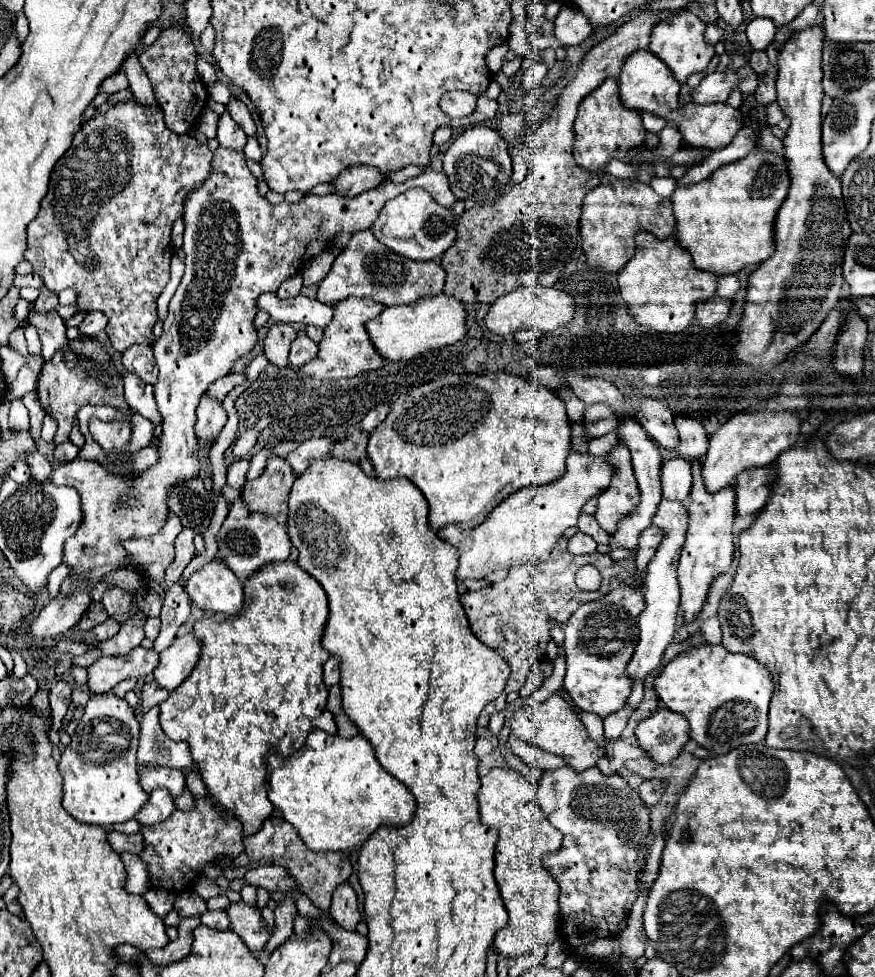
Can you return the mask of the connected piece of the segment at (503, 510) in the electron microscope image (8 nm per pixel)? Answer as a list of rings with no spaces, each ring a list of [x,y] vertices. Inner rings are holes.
[[[571,451],[567,457],[567,471],[561,479],[543,485],[543,487],[527,487],[527,489],[519,489],[517,493],[509,495],[501,505],[497,505],[493,509],[493,513],[485,519],[485,523],[481,523],[475,529],[459,529],[457,525],[447,525],[443,529],[437,531],[439,539],[451,543],[457,551],[459,551],[459,569],[457,569],[457,579],[483,579],[485,575],[489,575],[491,571],[503,569],[503,567],[511,567],[511,565],[519,565],[519,563],[533,563],[533,561],[545,561],[549,557],[549,553],[553,551],[553,547],[557,545],[557,541],[563,537],[565,529],[577,525],[579,513],[583,509],[583,505],[595,497],[597,493],[603,493],[609,483],[611,483],[611,473],[613,473],[613,465],[609,463],[609,455],[589,455],[589,453],[577,453]]]

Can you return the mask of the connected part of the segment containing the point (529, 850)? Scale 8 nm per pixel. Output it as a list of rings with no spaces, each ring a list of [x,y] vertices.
[[[491,769],[485,777],[481,777],[477,801],[481,823],[499,831],[493,875],[509,913],[509,923],[497,933],[493,949],[499,959],[519,957],[541,945],[553,943],[559,935],[557,885],[549,881],[549,873],[545,873],[541,857],[545,853],[559,851],[563,835],[549,823],[541,805],[537,805],[535,785],[517,771]]]

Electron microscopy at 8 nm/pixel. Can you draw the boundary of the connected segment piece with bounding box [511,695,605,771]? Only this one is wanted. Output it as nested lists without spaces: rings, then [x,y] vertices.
[[[553,695],[549,697],[543,705],[531,709],[519,709],[515,711],[513,719],[511,719],[511,731],[517,733],[521,739],[553,753],[559,757],[565,757],[567,765],[573,767],[575,771],[585,771],[589,767],[595,767],[599,757],[605,755],[605,749],[599,747],[587,733],[585,725],[579,721],[579,717],[571,711],[571,707],[567,705],[567,701],[561,695]]]

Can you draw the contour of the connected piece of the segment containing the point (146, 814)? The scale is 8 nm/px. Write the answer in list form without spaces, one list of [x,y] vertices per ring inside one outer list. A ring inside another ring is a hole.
[[[153,789],[149,793],[149,801],[141,807],[141,811],[137,813],[137,821],[141,825],[153,825],[153,823],[161,823],[165,821],[175,809],[173,803],[173,795],[167,789]]]

